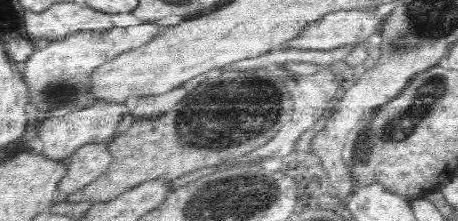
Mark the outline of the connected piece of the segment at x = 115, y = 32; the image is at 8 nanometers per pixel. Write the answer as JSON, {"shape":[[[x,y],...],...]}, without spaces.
{"shape":[[[142,22],[128,27],[113,27],[104,31],[76,32],[61,40],[49,43],[46,49],[32,53],[21,64],[24,82],[30,87],[30,101],[42,109],[50,111],[56,105],[73,105],[77,108],[89,99],[89,75],[103,63],[117,55],[126,53],[148,43],[156,35],[160,35],[169,22]]]}

